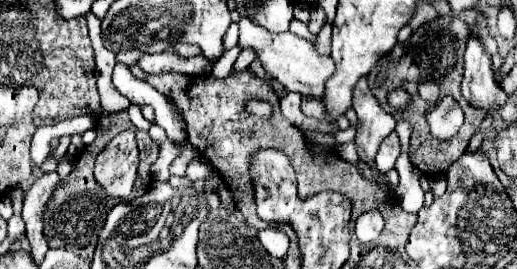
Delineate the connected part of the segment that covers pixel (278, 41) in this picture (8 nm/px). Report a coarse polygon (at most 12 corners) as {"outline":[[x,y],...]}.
{"outline":[[239,20],[239,46],[253,46],[289,92],[323,98],[331,56],[291,32]]}

